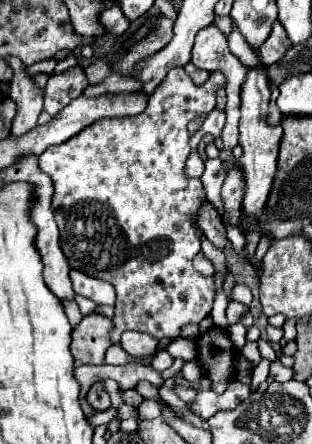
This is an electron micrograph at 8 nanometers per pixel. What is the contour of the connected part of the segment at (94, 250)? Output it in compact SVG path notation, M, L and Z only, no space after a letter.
M175 67L175 69L171 69L167 73L167 77L161 81L161 85L155 89L155 93L149 97L147 109L143 113L139 113L137 117L113 117L113 119L105 119L105 121L95 121L93 125L89 125L87 129L83 129L81 133L77 133L69 141L65 141L61 145L53 145L53 147L45 149L39 155L41 171L51 175L53 185L55 185L53 211L55 211L55 221L57 221L59 233L61 233L61 249L63 249L69 265L73 269L85 271L87 275L93 275L93 277L103 279L103 281L109 281L115 287L115 291L117 291L115 317L113 317L113 327L115 327L113 343L117 343L121 333L127 331L127 329L149 333L155 339L165 339L165 337L177 339L177 337L181 337L181 331L183 331L185 325L197 325L203 317L207 317L211 313L211 305L213 305L213 299L215 299L213 277L203 277L191 265L193 257L201 251L201 237L199 237L199 231L197 231L197 217L199 217L199 209L207 203L207 197L205 197L205 187L203 187L201 179L191 179L185 173L185 161L189 157L189 133L187 133L185 125L197 113L213 111L215 109L215 93L217 93L217 89L223 89L225 85L227 85L227 79L225 79L225 75L221 71L211 71L209 79L203 85L195 85L191 81L191 77L185 73L183 67Z

